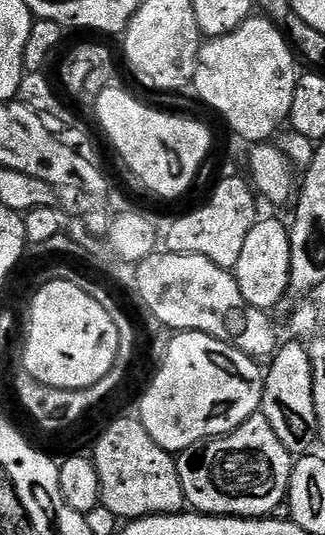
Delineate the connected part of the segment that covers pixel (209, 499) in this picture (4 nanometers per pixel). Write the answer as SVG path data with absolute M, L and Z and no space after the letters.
M261 413L248 417L248 421L226 435L177 452L176 458L186 503L194 506L191 508L195 512L256 519L269 516L273 507L283 506L290 485L292 452L272 433L268 417Z

